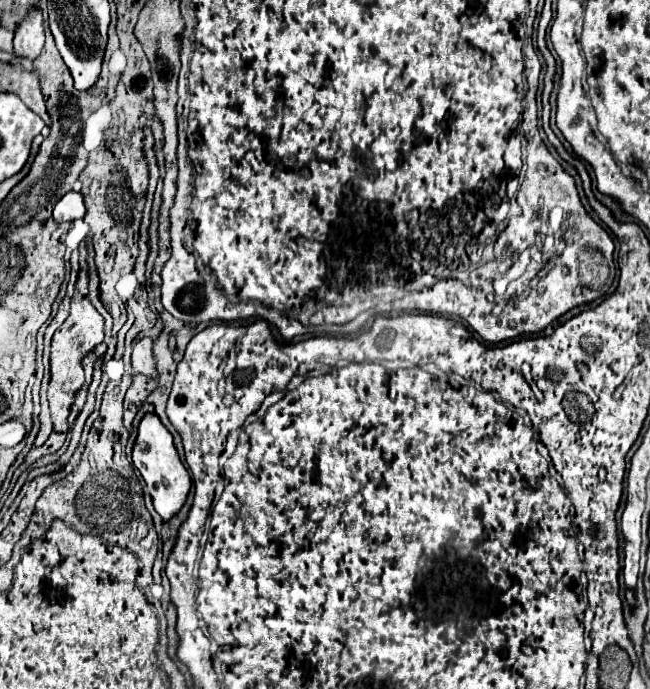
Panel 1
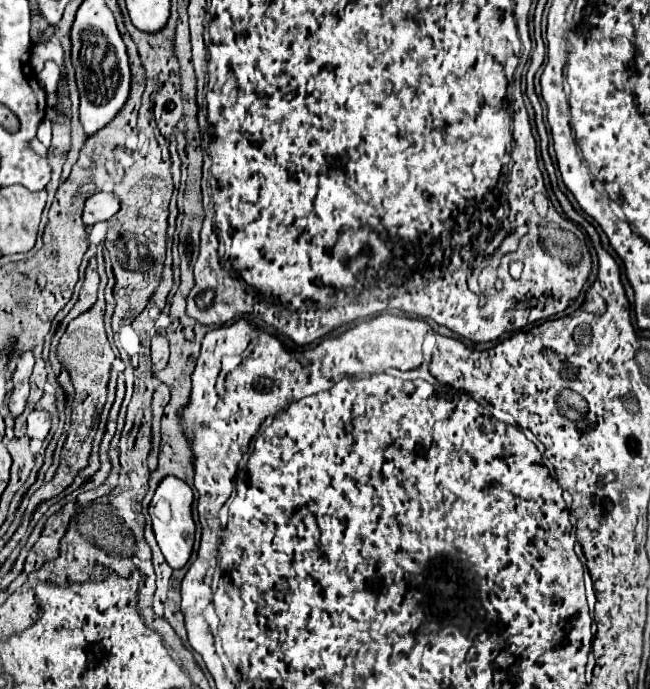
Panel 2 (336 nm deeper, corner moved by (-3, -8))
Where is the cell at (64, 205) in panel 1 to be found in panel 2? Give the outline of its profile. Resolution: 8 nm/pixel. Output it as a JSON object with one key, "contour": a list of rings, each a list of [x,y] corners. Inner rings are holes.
{"contour":[[[97,193],[85,201],[85,211],[83,211],[83,221],[85,225],[95,225],[99,221],[111,219],[121,207],[121,201],[113,193]]]}

